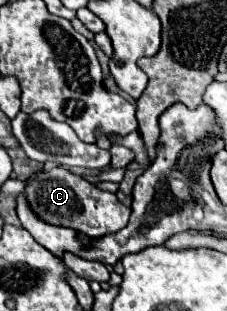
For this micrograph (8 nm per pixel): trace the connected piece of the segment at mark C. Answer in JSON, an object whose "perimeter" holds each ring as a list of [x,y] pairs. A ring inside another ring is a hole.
{"perimeter":[[[62,166],[52,170],[38,170],[26,182],[24,196],[28,198],[28,206],[32,208],[32,212],[36,212],[36,216],[40,216],[40,220],[44,220],[46,224],[78,230],[88,238],[100,238],[118,232],[128,224],[130,218],[130,208],[120,204],[116,194],[100,190],[84,178],[64,170]]]}

